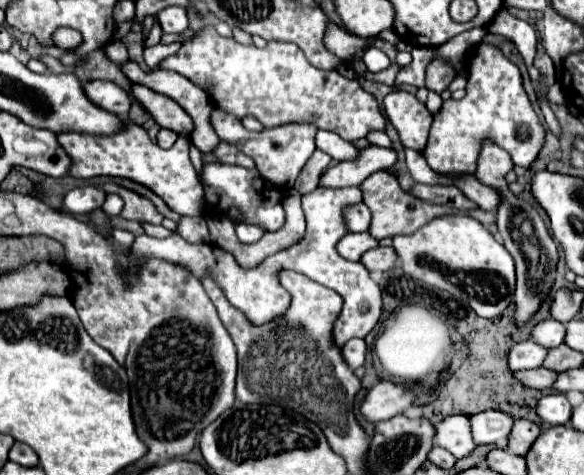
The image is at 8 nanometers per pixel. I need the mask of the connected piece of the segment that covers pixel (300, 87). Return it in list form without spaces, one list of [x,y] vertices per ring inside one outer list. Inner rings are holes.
[[[212,25],[184,43],[180,51],[162,63],[162,69],[188,77],[194,85],[206,87],[214,105],[232,111],[236,117],[254,115],[264,127],[286,123],[314,123],[318,129],[334,131],[344,141],[354,143],[372,131],[386,131],[386,117],[374,95],[366,93],[356,79],[348,79],[336,71],[320,71],[312,67],[294,43],[268,41],[264,49],[240,45],[216,33]]]

